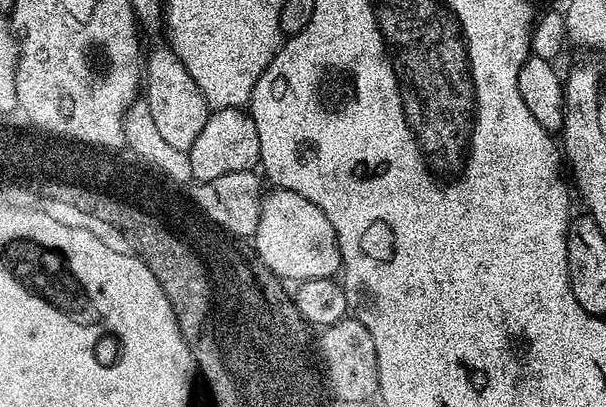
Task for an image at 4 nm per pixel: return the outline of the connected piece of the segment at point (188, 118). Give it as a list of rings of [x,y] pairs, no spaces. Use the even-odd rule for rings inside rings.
[[[170,47],[155,49],[145,57],[145,100],[147,110],[157,127],[157,135],[177,151],[187,151],[193,147],[194,140],[209,116],[209,106],[197,87],[193,75],[179,62],[179,57]]]

